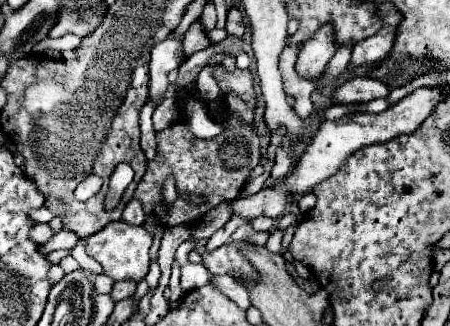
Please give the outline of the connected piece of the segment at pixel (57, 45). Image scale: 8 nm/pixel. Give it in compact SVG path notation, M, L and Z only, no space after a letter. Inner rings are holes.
M67 34L59 38L46 37L36 44L36 54L43 54L48 49L55 49L60 52L75 50L81 43L81 38L73 34Z

